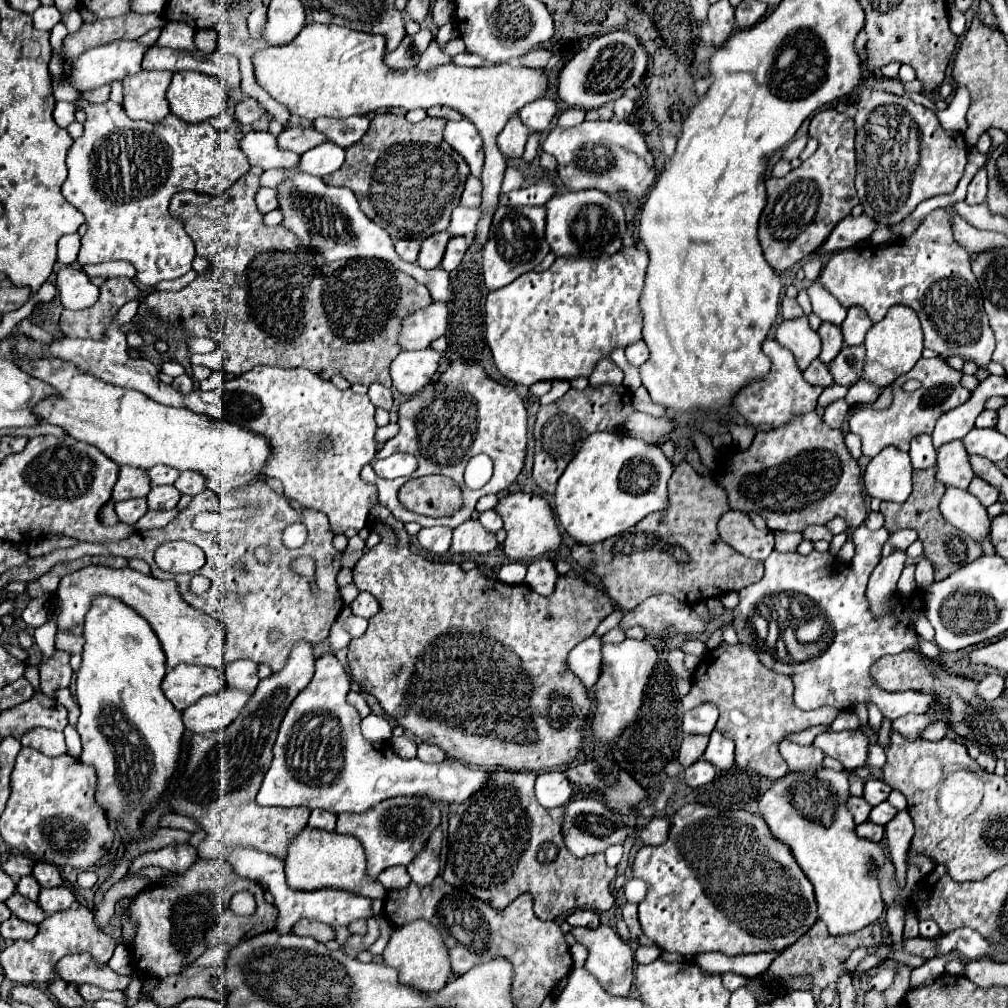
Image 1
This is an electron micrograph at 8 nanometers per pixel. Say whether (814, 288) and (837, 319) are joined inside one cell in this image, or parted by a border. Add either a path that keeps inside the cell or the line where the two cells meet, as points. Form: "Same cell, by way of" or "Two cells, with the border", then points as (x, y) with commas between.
Same cell, by way of (826, 304)

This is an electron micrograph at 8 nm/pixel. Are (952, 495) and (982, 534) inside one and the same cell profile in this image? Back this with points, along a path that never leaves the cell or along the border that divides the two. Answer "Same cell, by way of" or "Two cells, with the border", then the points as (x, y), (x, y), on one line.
Same cell, by way of (960, 517)

